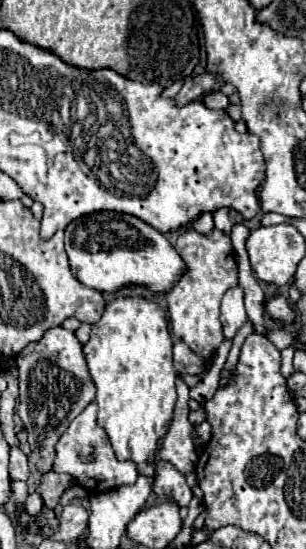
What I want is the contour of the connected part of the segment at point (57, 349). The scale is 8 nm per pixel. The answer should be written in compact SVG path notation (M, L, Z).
M62 326L48 330L40 342L28 344L18 356L18 382L20 382L20 406L18 414L28 432L30 464L46 474L54 468L54 446L64 434L68 424L96 398L96 386L88 376L86 356L78 338Z

